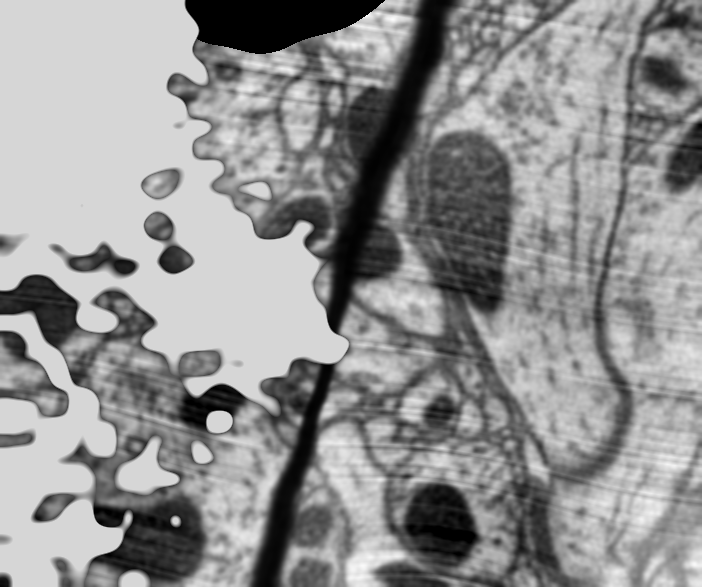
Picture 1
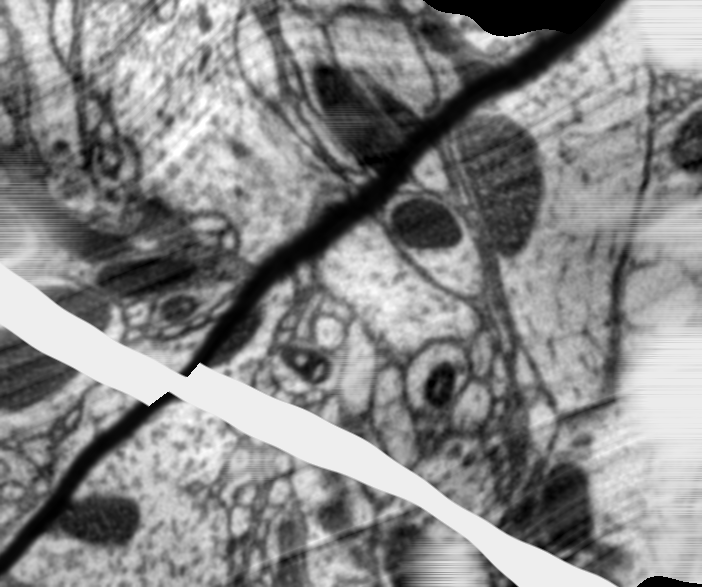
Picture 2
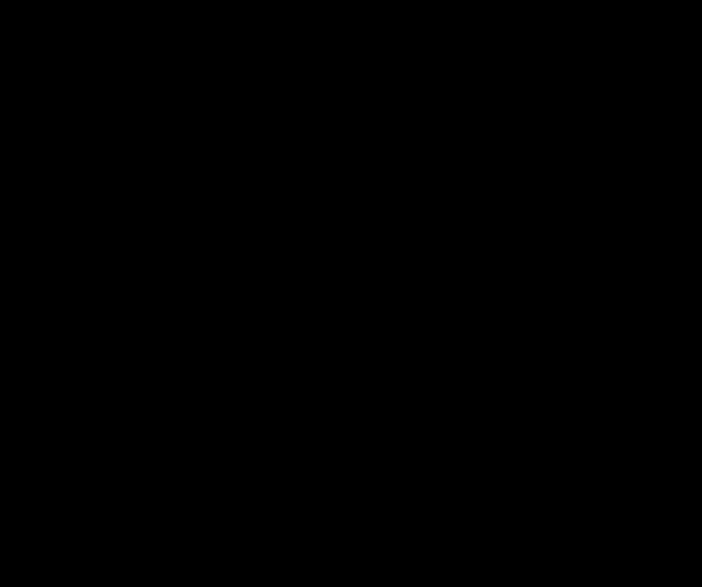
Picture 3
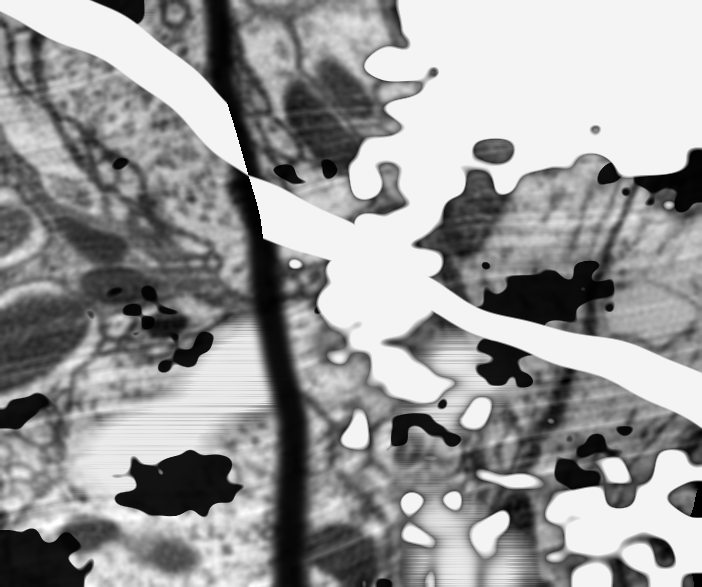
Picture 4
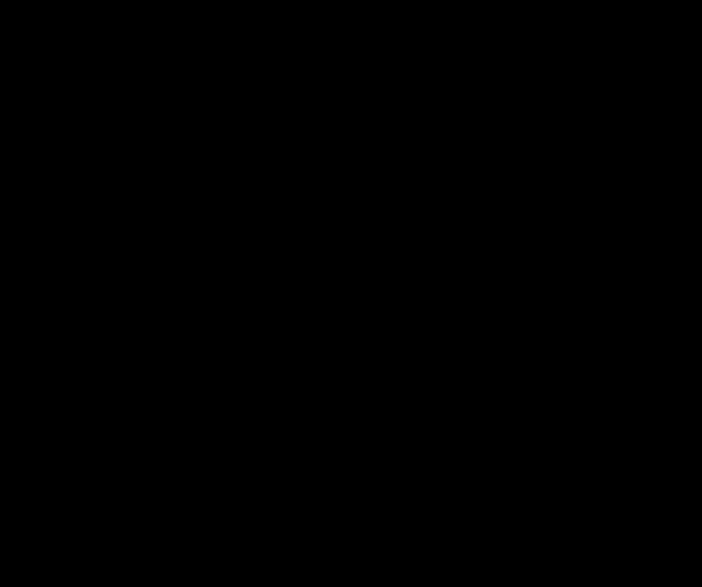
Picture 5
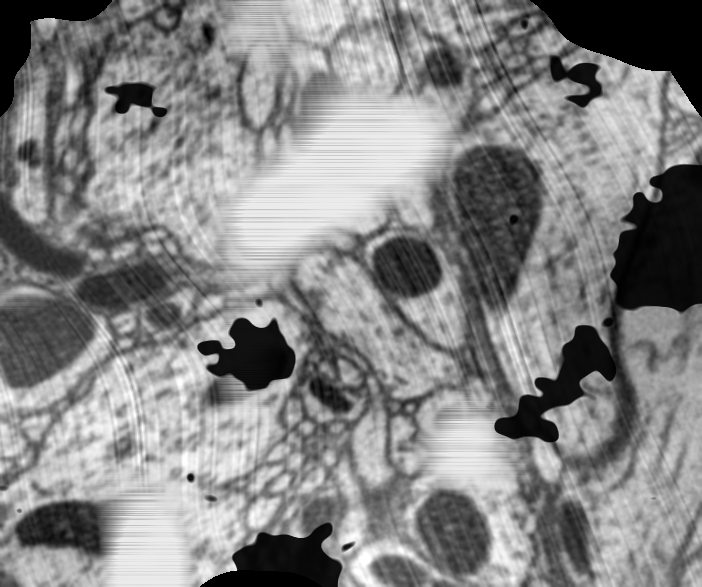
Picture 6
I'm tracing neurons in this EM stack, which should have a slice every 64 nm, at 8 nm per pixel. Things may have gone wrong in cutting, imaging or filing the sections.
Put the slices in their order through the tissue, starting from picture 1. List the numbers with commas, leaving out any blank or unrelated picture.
1, 6, 2, 4

